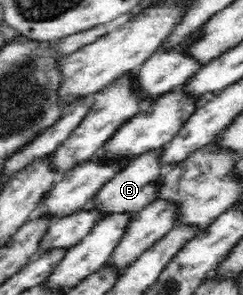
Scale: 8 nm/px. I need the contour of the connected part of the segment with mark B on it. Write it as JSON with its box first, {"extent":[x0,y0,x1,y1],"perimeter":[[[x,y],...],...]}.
{"extent":[85,150,167,218],"perimeter":[[[157,150],[131,158],[111,179],[101,185],[97,193],[87,202],[85,209],[92,209],[103,218],[118,214],[137,214],[154,200],[154,183],[165,170],[167,168],[164,169],[159,165]]]}

